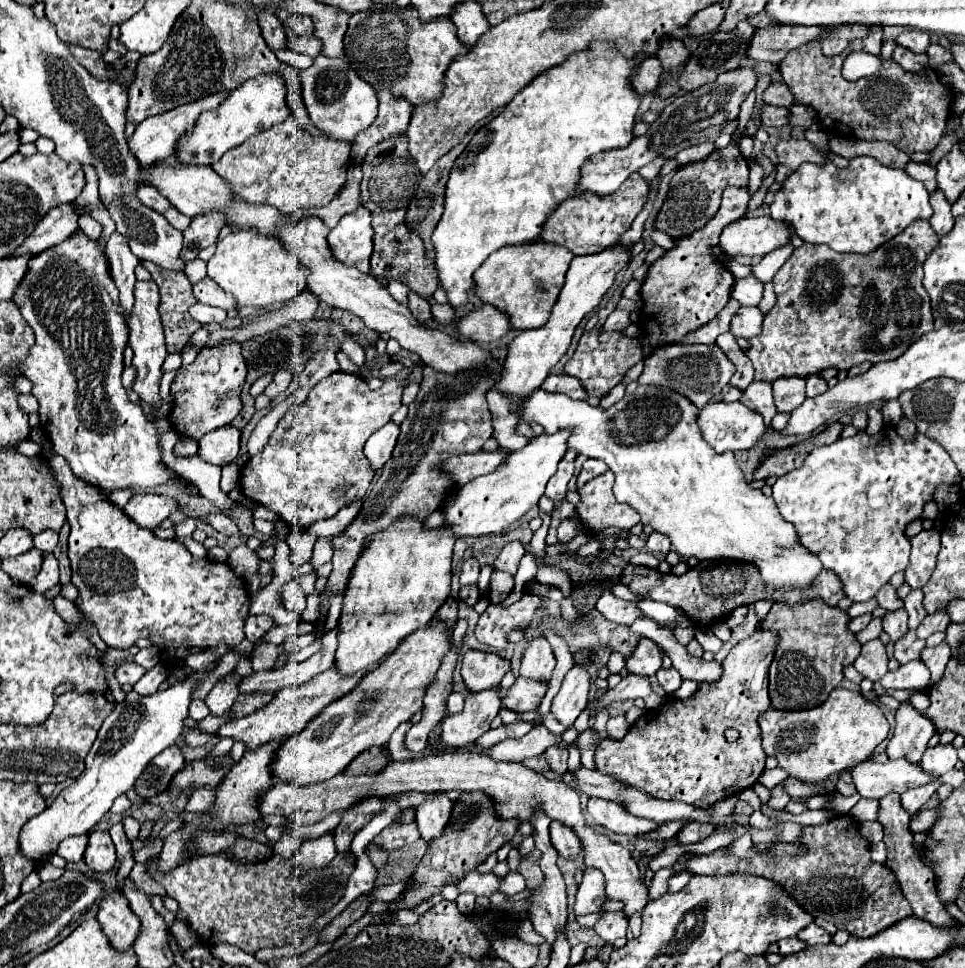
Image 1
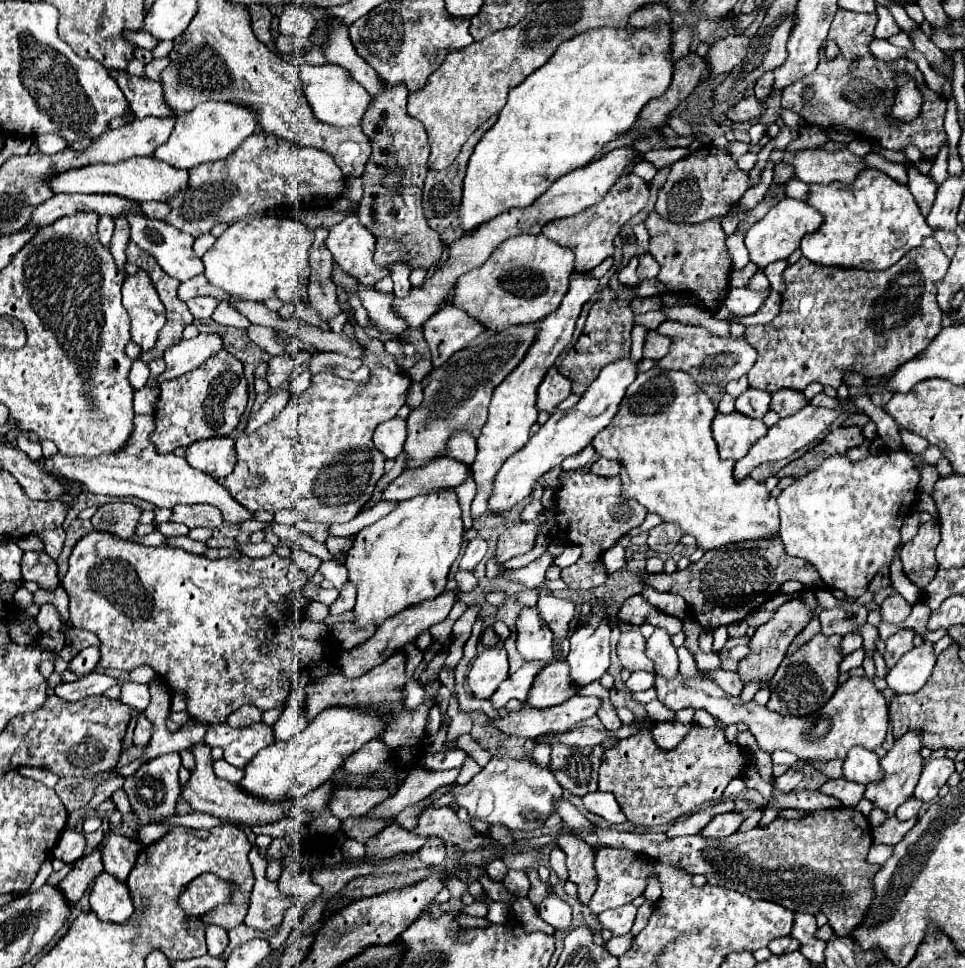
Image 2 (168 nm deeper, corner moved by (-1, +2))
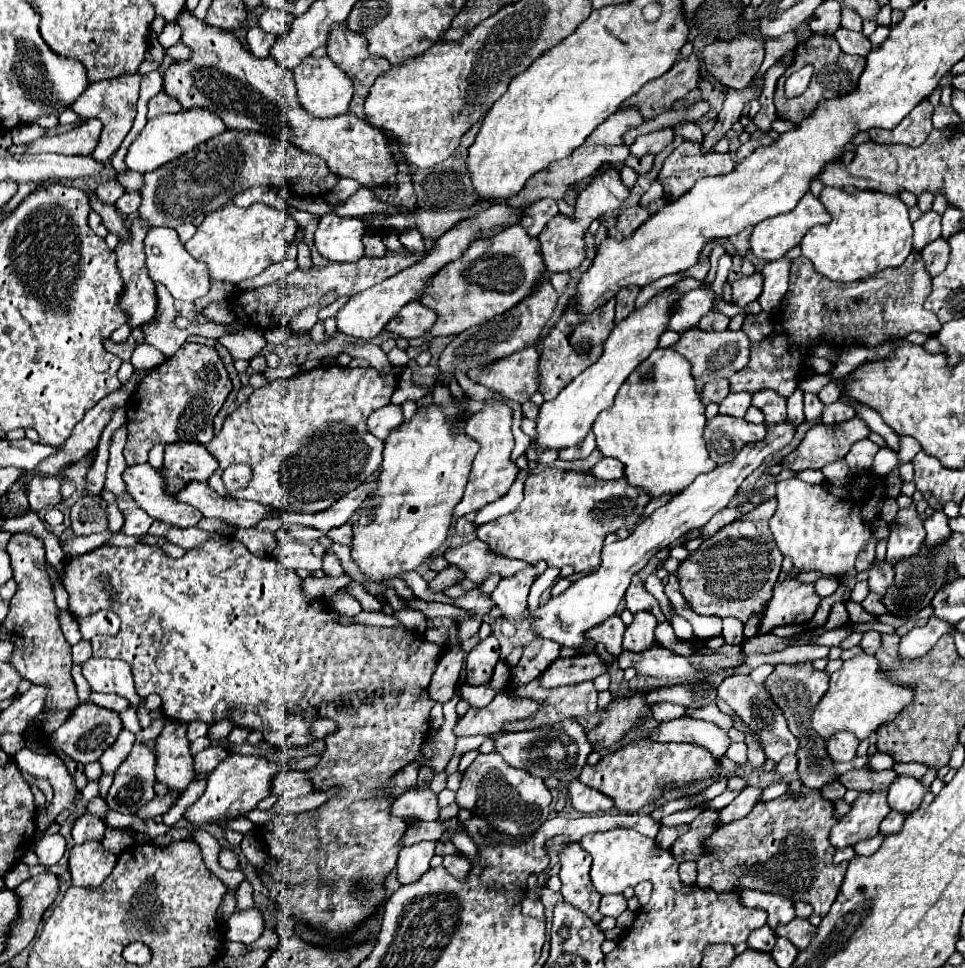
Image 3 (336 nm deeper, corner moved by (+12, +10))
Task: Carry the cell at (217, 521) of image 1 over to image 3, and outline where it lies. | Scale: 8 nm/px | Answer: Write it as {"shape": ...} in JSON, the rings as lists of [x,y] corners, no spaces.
{"shape":[[[148,462],[140,466],[128,466],[122,478],[126,482],[128,494],[152,518],[164,520],[178,528],[190,528],[202,520],[202,514],[198,510],[164,494],[162,478]]]}

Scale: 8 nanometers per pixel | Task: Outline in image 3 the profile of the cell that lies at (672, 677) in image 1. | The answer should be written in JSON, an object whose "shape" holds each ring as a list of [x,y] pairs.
{"shape":[[[650,612],[634,614],[634,622],[626,628],[624,648],[630,652],[642,652],[654,644],[654,628],[656,618]]]}

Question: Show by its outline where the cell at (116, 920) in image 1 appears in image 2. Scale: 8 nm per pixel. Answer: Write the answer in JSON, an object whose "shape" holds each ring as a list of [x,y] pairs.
{"shape":[[[107,872],[99,874],[99,878],[93,882],[89,902],[91,902],[91,910],[101,920],[115,924],[125,924],[127,918],[131,918],[131,914],[135,912],[127,886],[117,882]]]}

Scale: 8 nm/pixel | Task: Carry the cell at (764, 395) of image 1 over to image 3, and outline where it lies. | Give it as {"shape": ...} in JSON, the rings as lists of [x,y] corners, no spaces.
{"shape":[[[730,392],[724,400],[722,400],[722,406],[720,406],[720,412],[726,414],[726,416],[734,416],[734,418],[744,418],[746,410],[750,408],[750,400],[752,396],[746,394],[746,392]]]}

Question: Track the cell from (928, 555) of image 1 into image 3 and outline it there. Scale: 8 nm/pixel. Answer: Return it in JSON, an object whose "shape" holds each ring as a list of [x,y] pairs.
{"shape":[[[912,502],[908,508],[898,510],[896,520],[890,524],[890,538],[886,552],[888,564],[896,566],[900,560],[918,554],[924,538],[926,538],[926,530],[916,512],[916,504]]]}

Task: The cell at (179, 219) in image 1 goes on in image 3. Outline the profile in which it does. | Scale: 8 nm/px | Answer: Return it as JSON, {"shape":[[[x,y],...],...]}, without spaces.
{"shape":[[[124,192],[122,198],[118,198],[118,202],[114,204],[118,208],[118,212],[122,214],[132,214],[138,210],[140,206],[140,194],[138,192]]]}

